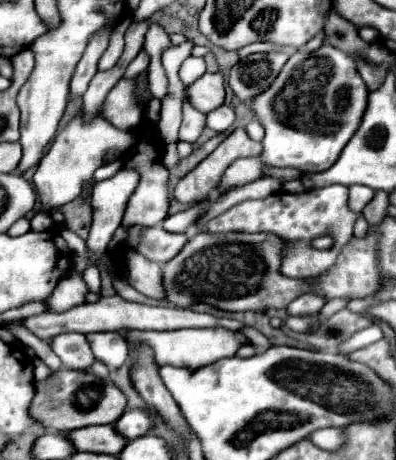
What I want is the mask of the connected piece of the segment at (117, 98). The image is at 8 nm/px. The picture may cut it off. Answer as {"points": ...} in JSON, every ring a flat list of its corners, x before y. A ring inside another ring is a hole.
{"points":[[146,72,136,78,120,78,120,82,108,92,102,114,108,116,116,128,138,128,142,108,146,108,150,98]]}

